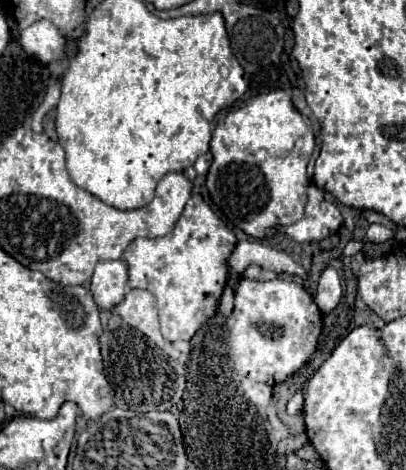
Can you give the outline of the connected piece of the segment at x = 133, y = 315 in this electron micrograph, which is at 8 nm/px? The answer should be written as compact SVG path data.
M132 289L120 305L112 309L112 313L120 315L128 325L136 327L138 331L144 333L154 345L158 345L172 359L179 359L179 352L172 352L169 348L174 341L164 339L162 327L160 327L160 317L158 317L158 307L156 307L156 297L150 291L142 289Z

